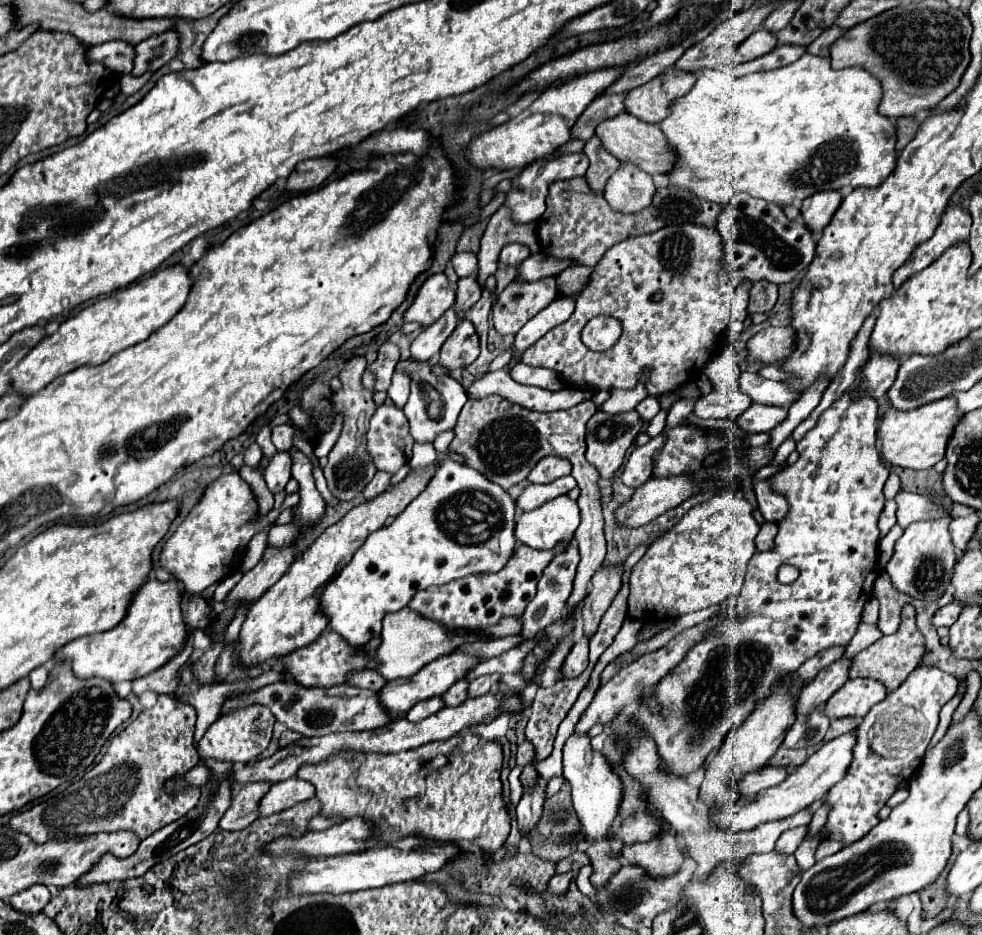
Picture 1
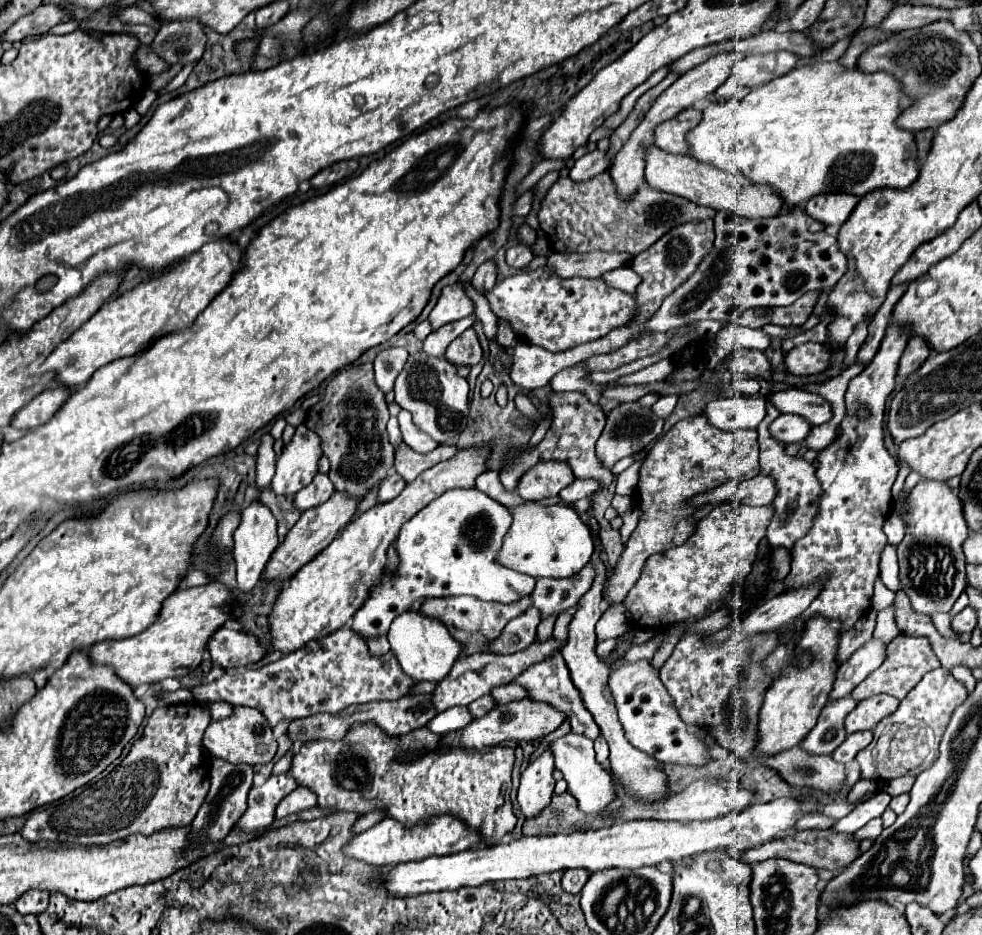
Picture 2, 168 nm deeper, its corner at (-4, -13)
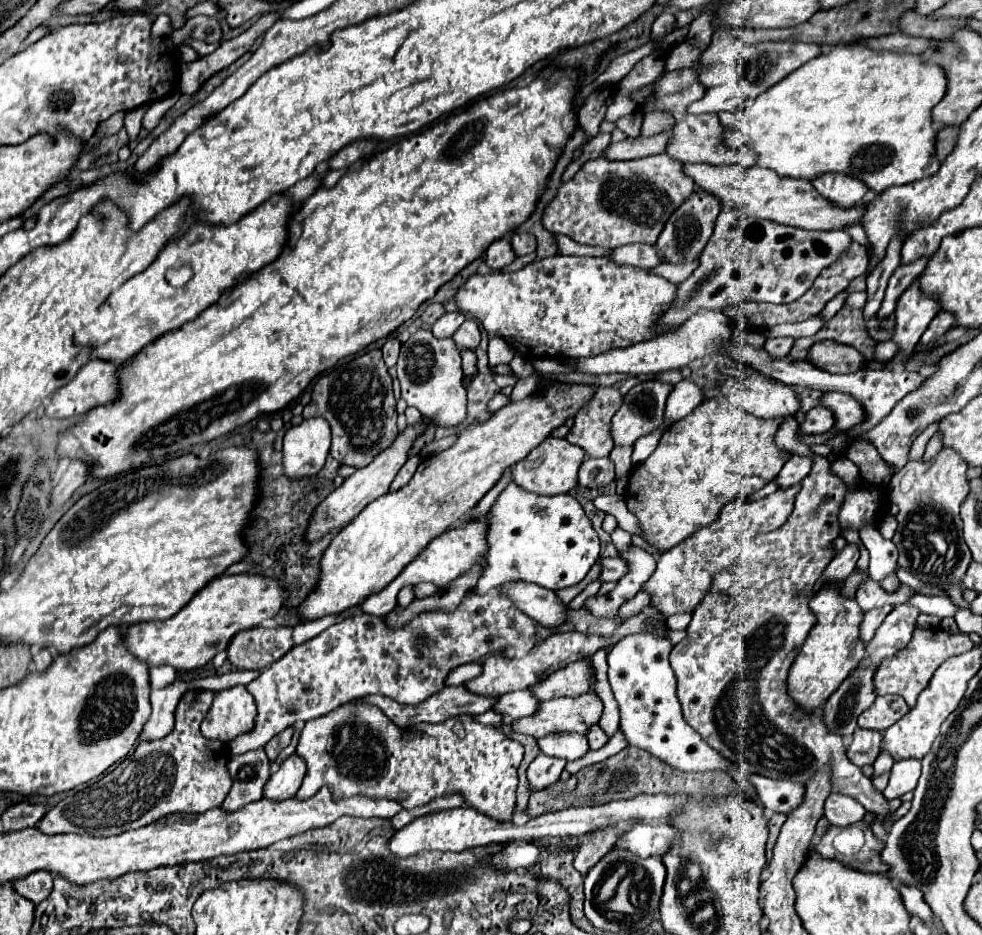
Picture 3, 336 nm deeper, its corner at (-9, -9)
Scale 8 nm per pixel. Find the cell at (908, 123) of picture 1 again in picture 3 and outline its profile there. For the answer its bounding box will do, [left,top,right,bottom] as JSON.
[935,127,957,161]

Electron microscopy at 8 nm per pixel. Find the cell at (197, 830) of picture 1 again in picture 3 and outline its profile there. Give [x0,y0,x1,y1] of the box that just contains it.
[221,749,271,811]

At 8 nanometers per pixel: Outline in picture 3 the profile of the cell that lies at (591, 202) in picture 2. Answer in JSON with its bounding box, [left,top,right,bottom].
[543,153,695,247]

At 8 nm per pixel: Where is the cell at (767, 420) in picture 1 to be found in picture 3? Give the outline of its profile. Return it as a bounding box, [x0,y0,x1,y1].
[799,407,833,435]

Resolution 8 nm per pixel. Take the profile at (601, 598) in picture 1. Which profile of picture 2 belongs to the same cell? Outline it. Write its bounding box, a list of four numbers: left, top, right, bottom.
[606,415,760,603]

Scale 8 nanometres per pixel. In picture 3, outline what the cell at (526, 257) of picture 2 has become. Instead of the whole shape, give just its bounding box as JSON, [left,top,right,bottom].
[511,233,537,257]

